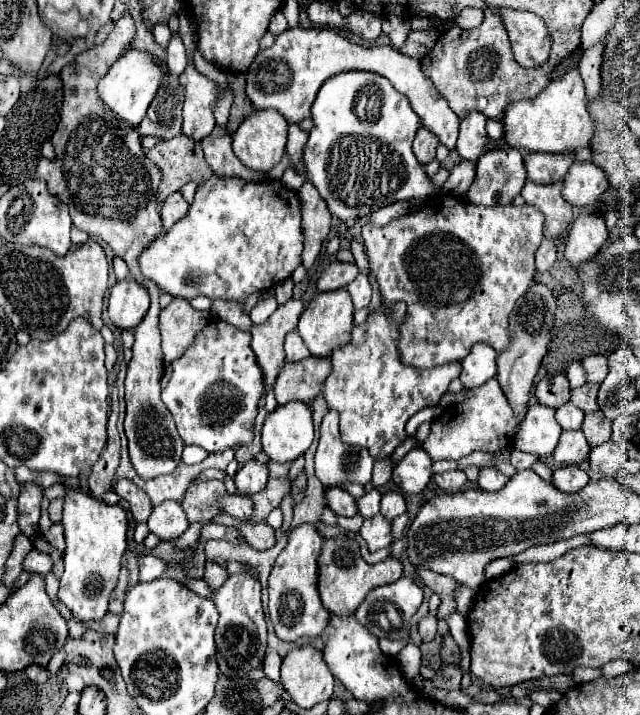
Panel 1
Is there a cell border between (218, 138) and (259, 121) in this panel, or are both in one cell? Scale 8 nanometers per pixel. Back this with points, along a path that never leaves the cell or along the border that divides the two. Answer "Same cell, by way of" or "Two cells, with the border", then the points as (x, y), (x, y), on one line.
Two cells, with the border (232, 135), (233, 153), (238, 157), (238, 160), (240, 160), (240, 162), (247, 169), (253, 170), (254, 172), (266, 174)

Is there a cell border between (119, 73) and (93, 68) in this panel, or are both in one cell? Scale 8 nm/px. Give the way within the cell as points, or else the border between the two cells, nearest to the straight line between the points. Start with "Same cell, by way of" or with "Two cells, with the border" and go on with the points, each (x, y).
Two cells, with the border (131, 47), (112, 64), (106, 76), (99, 79), (98, 94), (102, 102), (111, 111), (114, 111), (117, 117), (120, 117), (125, 123), (137, 129)

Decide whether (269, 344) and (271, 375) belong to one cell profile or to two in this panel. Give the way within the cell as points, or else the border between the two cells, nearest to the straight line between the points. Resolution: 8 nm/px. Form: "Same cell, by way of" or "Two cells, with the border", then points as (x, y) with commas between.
Same cell, by way of (265, 359)

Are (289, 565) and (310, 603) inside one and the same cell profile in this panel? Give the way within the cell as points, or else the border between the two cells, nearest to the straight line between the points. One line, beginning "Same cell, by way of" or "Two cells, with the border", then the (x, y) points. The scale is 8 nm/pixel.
Same cell, by way of (300, 584)

